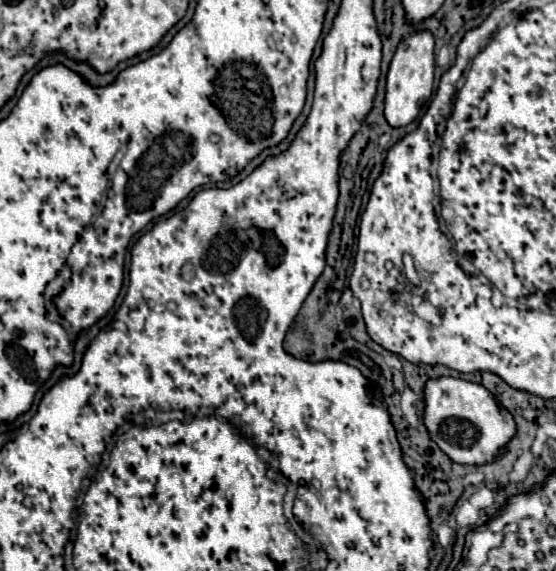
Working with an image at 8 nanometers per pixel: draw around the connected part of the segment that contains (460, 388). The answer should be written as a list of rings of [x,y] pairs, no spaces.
[[[430,378],[424,384],[424,426],[438,448],[460,464],[492,462],[498,450],[514,436],[514,420],[510,412],[498,406],[494,394],[482,384],[462,378]]]

